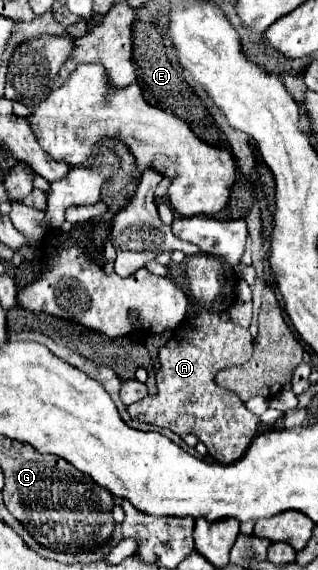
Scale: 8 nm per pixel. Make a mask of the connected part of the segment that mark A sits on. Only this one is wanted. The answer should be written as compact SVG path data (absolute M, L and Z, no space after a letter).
M198 254L198 256L190 256L188 258L188 262L186 262L186 274L190 278L190 290L192 290L194 298L198 302L202 302L204 306L202 306L202 310L200 310L198 316L188 318L178 328L178 338L168 340L168 344L160 350L160 370L156 372L158 394L156 396L146 396L140 402L132 404L128 408L128 414L130 414L132 420L148 422L148 424L154 424L158 428L172 430L174 434L194 434L200 442L206 444L208 454L212 458L216 458L222 464L230 464L230 462L236 462L238 458L242 458L242 454L246 454L248 446L252 444L252 440L254 440L254 436L258 432L260 418L256 414L252 414L236 394L232 394L226 388L216 386L216 382L214 382L214 376L220 370L224 370L228 366L246 364L252 358L252 336L250 336L250 332L246 328L234 324L234 322L220 322L218 314L208 312L212 300L220 292L220 282L218 282L220 272L222 272L220 270L220 258L206 256L206 254Z

